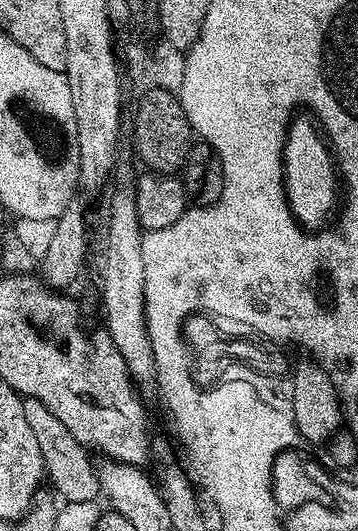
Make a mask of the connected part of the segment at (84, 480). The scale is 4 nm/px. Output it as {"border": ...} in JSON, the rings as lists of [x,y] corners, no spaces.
{"border":[[[24,398],[23,415],[27,415],[27,423],[39,442],[48,484],[49,481],[53,484],[54,491],[61,496],[60,500],[71,503],[94,500],[100,494],[101,485],[97,481],[95,463],[89,459],[90,450],[80,445],[75,435],[71,435],[71,431],[67,431],[67,427],[63,427],[63,423],[59,423],[59,419],[55,419],[55,415],[51,415],[51,411],[47,411],[43,403],[39,403],[39,399]]]}

